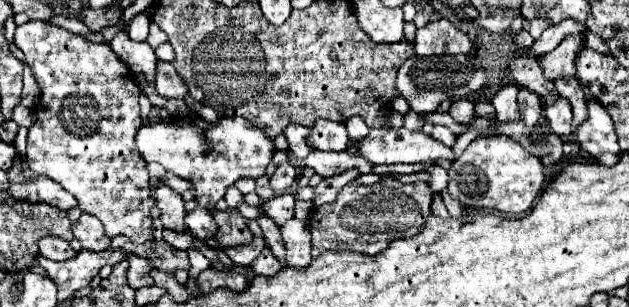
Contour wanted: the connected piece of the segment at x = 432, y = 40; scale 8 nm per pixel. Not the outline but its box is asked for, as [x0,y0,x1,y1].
[417,18,471,56]

